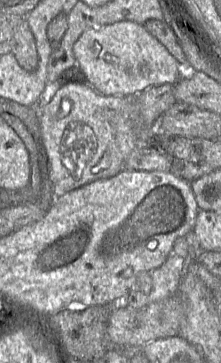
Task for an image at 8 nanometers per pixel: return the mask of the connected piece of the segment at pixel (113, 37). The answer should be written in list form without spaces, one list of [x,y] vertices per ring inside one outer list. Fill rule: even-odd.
[[[134,21],[87,28],[72,50],[87,81],[102,95],[134,97],[152,86],[175,84],[180,79],[177,60],[143,24]]]

